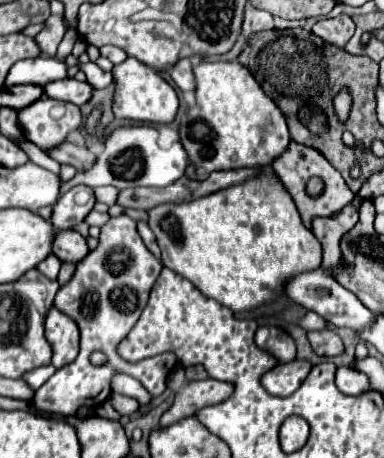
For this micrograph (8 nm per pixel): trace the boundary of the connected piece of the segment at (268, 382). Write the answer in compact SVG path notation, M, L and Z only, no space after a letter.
M290 361L290 363L280 363L272 371L268 371L262 377L262 385L268 393L278 395L278 397L288 397L294 393L306 375L310 373L312 363L310 361Z

